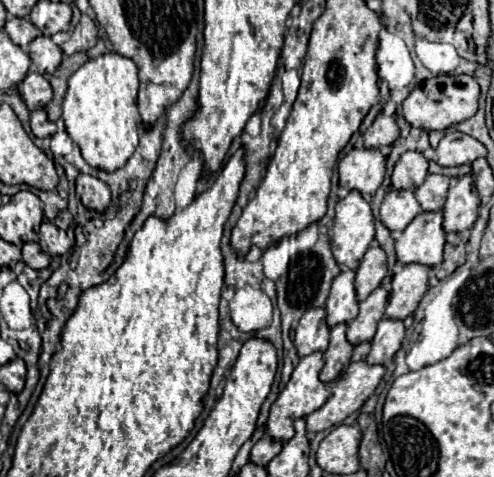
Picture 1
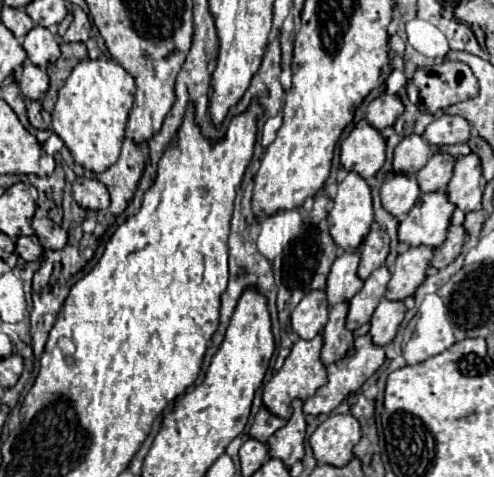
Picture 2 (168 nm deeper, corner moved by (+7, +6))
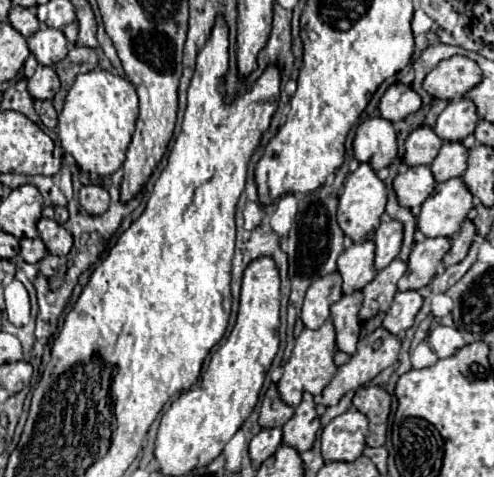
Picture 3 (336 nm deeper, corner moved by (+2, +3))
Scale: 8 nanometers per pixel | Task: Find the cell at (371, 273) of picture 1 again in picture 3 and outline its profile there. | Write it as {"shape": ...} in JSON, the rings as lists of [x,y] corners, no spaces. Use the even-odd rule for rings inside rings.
{"shape":[[[384,219],[374,235],[374,245],[376,245],[374,267],[376,267],[376,271],[384,269],[390,261],[394,261],[398,257],[400,243],[402,243],[402,223],[398,223],[394,219]]]}

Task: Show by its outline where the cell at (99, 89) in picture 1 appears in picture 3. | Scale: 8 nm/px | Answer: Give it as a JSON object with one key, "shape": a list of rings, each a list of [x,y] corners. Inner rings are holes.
{"shape":[[[96,67],[78,75],[70,87],[64,109],[58,115],[58,139],[62,147],[76,159],[80,169],[106,177],[118,171],[126,159],[136,115],[138,95],[134,85],[126,77]]]}

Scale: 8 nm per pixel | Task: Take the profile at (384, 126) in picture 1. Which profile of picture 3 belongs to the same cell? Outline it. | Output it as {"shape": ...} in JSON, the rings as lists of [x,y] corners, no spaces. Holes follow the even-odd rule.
{"shape":[[[396,83],[384,93],[378,109],[386,121],[396,123],[396,121],[402,121],[408,115],[416,113],[420,109],[420,105],[422,105],[420,97],[410,87]]]}

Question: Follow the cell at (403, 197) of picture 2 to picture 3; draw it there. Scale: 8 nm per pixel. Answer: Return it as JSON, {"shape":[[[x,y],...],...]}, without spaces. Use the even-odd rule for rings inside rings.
{"shape":[[[426,165],[408,167],[406,173],[400,173],[394,179],[394,191],[396,191],[398,203],[408,209],[422,205],[432,195],[434,187],[436,187],[436,181]]]}

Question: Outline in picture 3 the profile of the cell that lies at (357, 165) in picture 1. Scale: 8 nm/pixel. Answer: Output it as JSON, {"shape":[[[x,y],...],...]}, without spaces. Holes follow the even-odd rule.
{"shape":[[[382,117],[366,119],[364,123],[360,123],[352,145],[358,163],[370,163],[376,173],[388,167],[398,153],[396,131],[392,129],[392,123]]]}

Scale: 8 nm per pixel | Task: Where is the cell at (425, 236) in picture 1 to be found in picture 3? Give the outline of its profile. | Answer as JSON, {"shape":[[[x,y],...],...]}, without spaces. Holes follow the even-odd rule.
{"shape":[[[462,179],[438,183],[434,193],[422,203],[418,215],[418,231],[426,237],[454,237],[472,209],[472,195]]]}

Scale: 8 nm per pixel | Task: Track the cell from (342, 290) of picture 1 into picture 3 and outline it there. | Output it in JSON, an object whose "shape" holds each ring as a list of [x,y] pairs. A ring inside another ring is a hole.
{"shape":[[[354,243],[338,257],[338,273],[342,277],[342,293],[350,295],[360,291],[376,277],[374,269],[374,243]]]}

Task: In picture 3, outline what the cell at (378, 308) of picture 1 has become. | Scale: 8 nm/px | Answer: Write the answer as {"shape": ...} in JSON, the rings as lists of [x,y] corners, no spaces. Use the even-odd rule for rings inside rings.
{"shape":[[[394,259],[388,267],[376,273],[374,281],[370,281],[364,289],[364,303],[360,309],[360,321],[370,321],[378,313],[386,313],[390,309],[392,297],[396,293],[396,283],[404,275],[406,263],[400,259]]]}

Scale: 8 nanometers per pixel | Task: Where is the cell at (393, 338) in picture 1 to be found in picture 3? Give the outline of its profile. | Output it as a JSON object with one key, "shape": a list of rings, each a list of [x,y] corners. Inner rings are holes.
{"shape":[[[402,291],[396,293],[390,311],[386,313],[382,327],[392,335],[402,335],[408,327],[412,327],[418,309],[422,307],[422,295],[418,291]]]}

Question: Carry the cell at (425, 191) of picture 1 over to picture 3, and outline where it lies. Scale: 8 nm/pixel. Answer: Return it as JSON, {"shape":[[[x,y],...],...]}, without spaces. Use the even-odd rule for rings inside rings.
{"shape":[[[444,143],[438,157],[430,165],[436,183],[462,177],[462,173],[466,171],[466,157],[468,149],[462,143]]]}

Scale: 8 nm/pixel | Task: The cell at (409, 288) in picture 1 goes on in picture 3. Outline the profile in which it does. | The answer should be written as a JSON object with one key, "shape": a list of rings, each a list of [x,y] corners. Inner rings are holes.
{"shape":[[[436,237],[416,243],[408,257],[408,269],[398,281],[398,291],[418,291],[424,289],[440,265],[442,257],[450,249],[450,239]]]}

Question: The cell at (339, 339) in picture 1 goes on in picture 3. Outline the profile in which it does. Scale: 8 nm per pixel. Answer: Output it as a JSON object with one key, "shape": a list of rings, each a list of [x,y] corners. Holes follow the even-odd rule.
{"shape":[[[362,293],[344,295],[338,303],[332,305],[332,323],[336,329],[336,347],[348,355],[356,355],[356,343],[360,333],[358,311],[362,305]]]}

